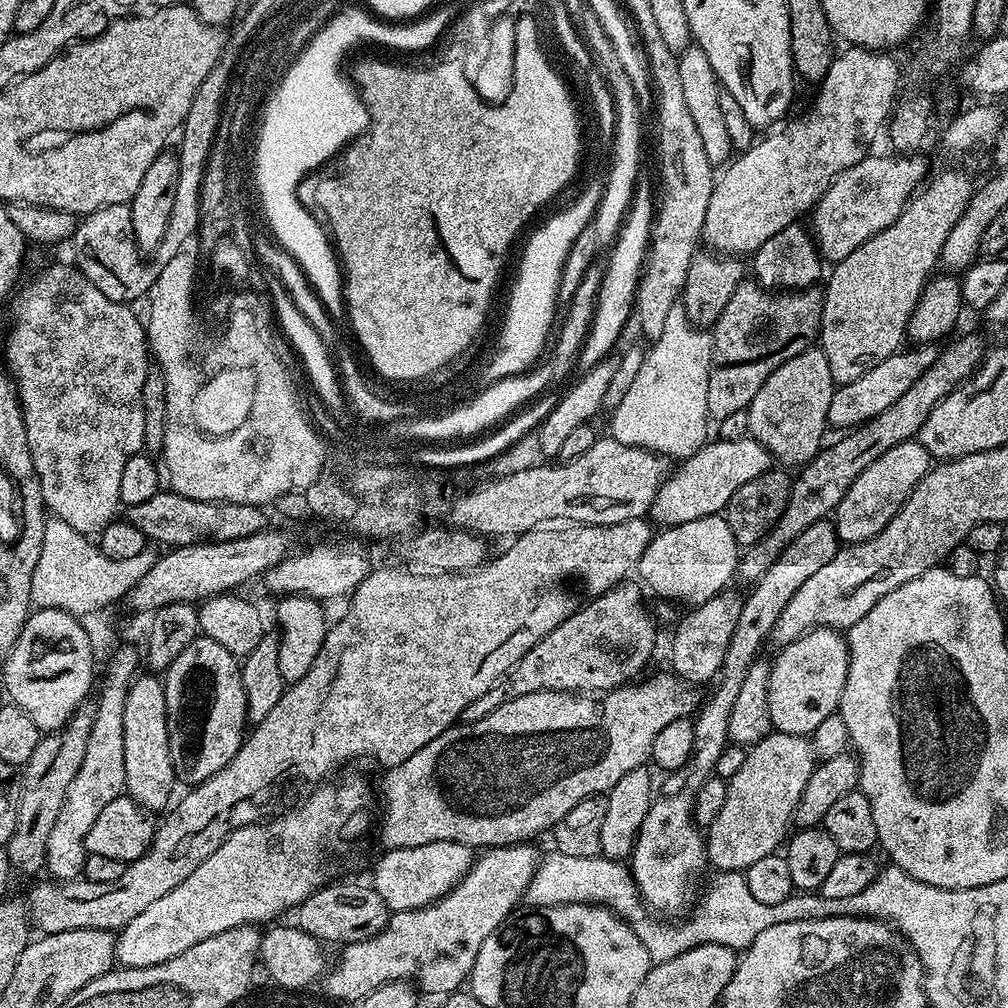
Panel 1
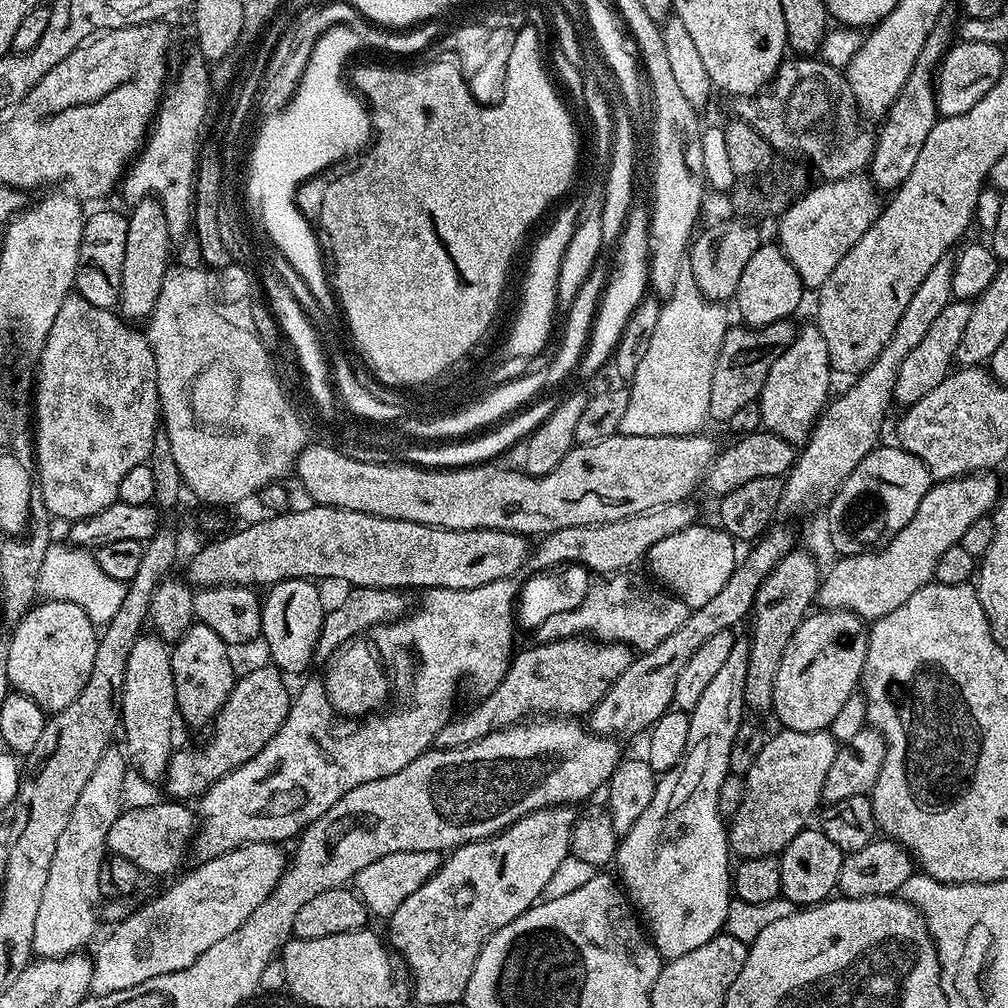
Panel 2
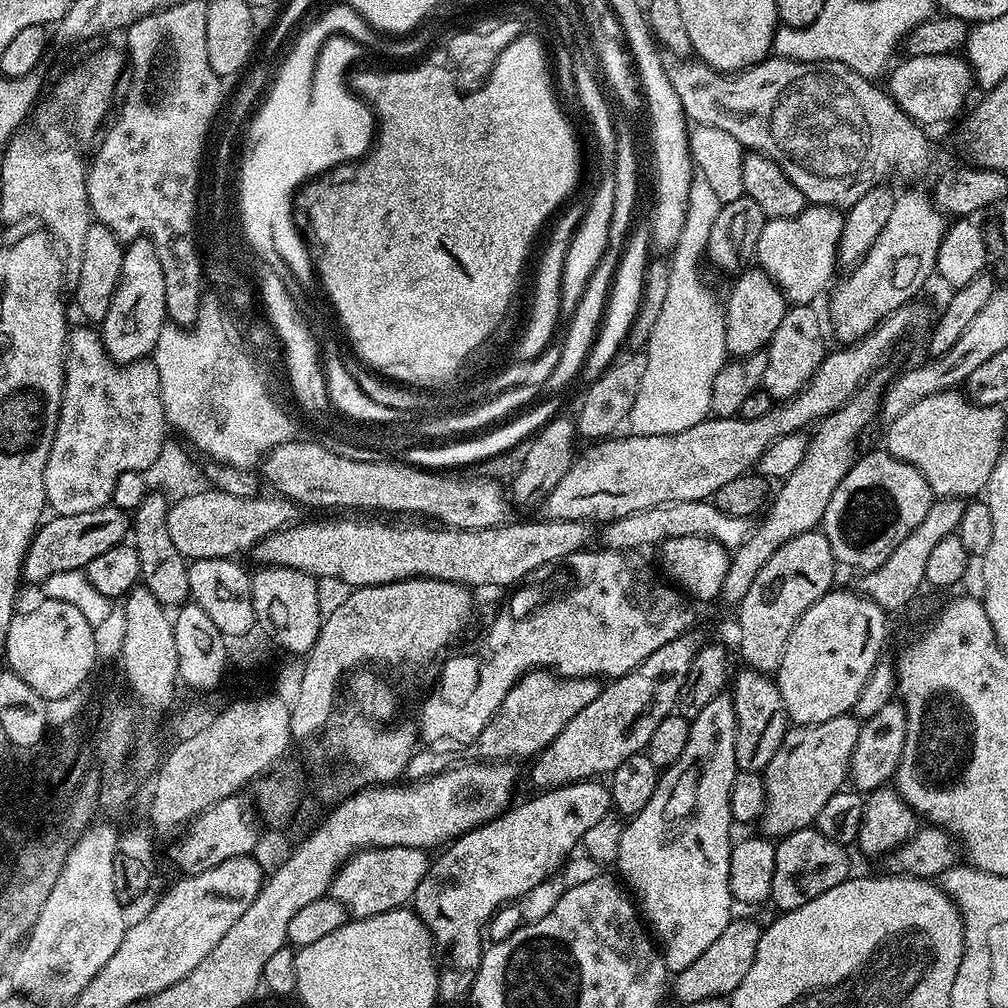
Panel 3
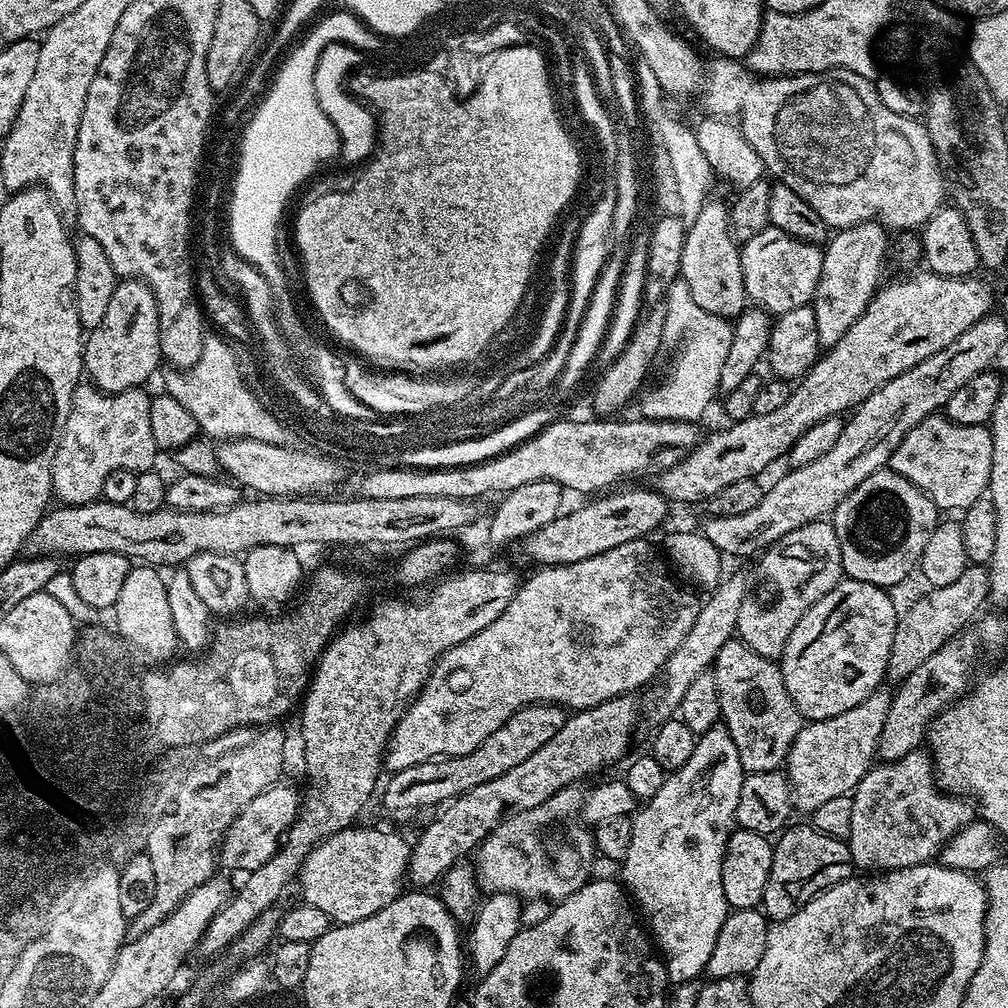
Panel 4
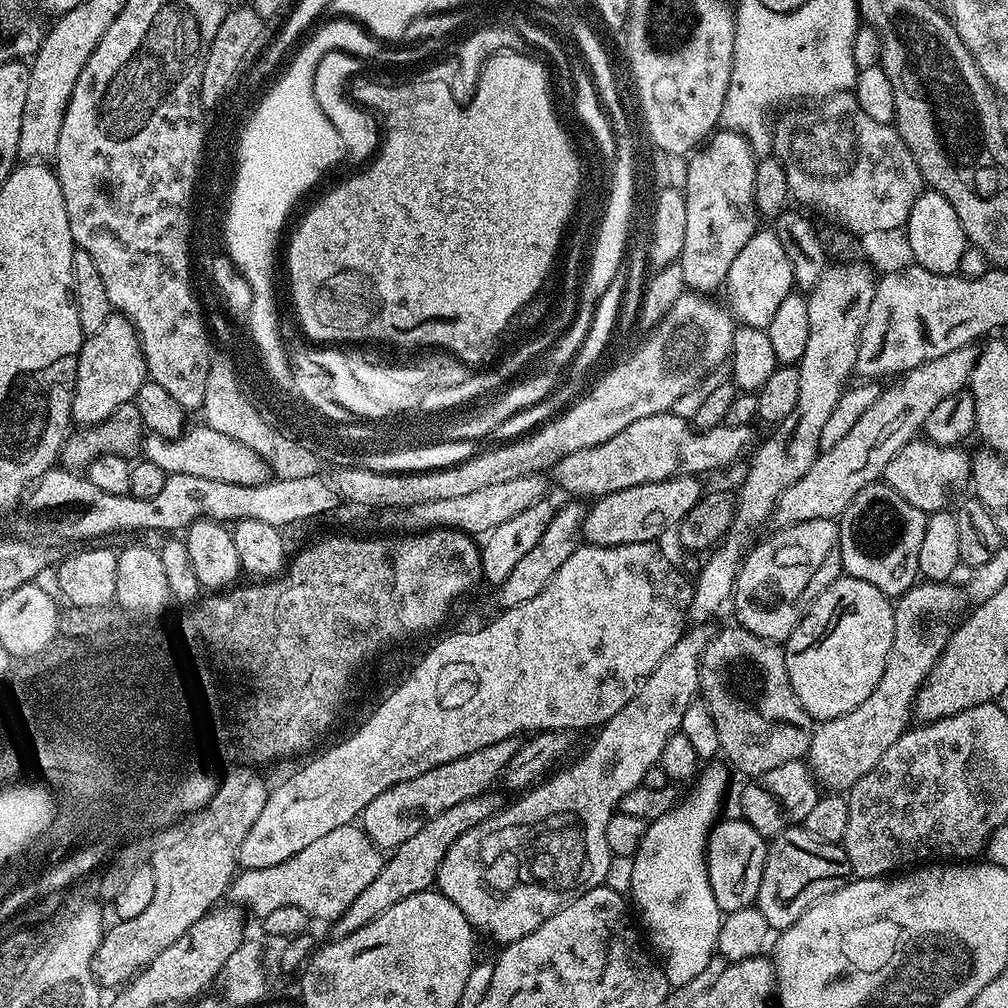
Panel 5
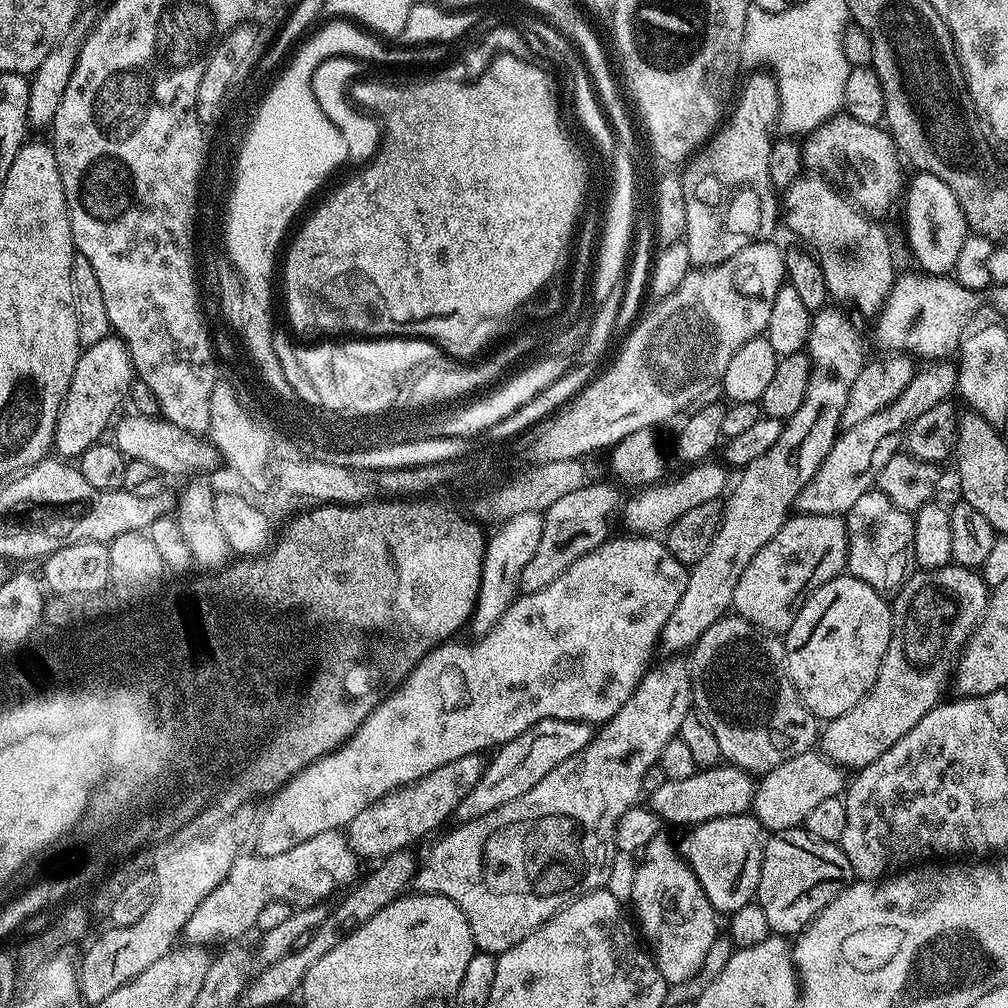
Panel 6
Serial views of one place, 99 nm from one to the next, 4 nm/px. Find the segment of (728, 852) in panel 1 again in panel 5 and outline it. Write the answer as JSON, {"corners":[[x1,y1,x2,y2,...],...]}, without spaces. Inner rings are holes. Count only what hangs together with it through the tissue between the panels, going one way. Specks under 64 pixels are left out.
{"corners":[[917,582,895,601,894,642,890,642,886,670,882,670,878,686,874,686,870,698,866,698,862,706,854,706,850,714,815,725,806,763,817,785,836,794,852,789,862,777,870,774,870,770,874,770,874,766,878,766,878,758,898,742,902,733,908,731,918,690,938,662,965,611,965,589,954,585,952,582]]}

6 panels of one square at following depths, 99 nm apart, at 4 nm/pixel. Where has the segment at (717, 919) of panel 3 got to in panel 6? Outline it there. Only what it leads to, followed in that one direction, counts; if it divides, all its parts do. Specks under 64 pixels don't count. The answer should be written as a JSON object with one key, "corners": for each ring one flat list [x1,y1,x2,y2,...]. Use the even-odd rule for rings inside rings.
{"corners":[[656,836,654,842,644,848,642,859,636,866,630,904,636,907,635,919,650,955,656,961,662,978,671,986,698,974,710,951,710,942,714,942,718,934,718,913,706,898,692,869,684,863,677,845,671,844,666,836]]}

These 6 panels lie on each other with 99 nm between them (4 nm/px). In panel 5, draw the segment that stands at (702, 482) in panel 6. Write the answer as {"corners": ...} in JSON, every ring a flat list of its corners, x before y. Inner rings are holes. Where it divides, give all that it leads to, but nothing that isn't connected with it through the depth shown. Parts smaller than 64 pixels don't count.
{"corners":[[682,475,670,477,669,480,646,482,644,485,630,486,629,489,618,490,616,493,608,493,605,496,593,499,590,507,584,514,584,526,582,536,589,545,605,548,606,546,622,546,623,544,650,544,659,541,663,532,671,533,679,525,690,510,704,495,705,485,699,484,700,480,695,475]]}

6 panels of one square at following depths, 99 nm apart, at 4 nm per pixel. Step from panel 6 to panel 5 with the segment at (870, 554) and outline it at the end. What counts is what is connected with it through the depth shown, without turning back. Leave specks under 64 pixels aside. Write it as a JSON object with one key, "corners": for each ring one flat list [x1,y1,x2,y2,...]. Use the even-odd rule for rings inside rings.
{"corners":[[877,482,866,486,838,520,843,571,862,582,870,582,870,586,889,598,903,596,918,580,918,550,926,534,928,518,929,513,910,506,889,484]]}

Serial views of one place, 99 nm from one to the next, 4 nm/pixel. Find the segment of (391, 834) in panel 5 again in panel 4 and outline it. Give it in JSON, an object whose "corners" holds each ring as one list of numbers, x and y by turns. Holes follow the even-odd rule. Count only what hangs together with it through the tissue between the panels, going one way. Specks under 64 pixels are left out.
{"corners":[[527,704,506,718,506,722,470,754,427,760,401,772,392,772,384,788,384,808,394,819,404,820,418,815,420,808,443,806,466,790,474,790,474,786,482,786,482,782,490,782,490,778,506,774,506,770,518,766,518,762,526,762,534,750,546,746,546,742,562,730,565,719,565,709,559,704]]}

